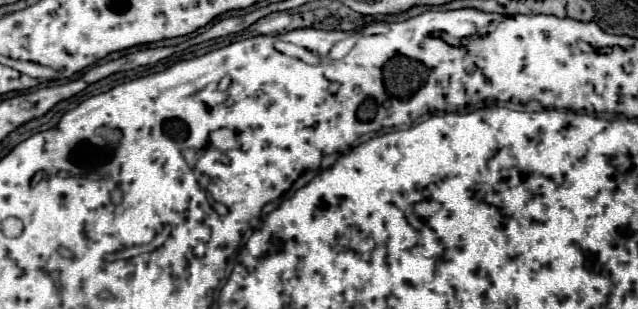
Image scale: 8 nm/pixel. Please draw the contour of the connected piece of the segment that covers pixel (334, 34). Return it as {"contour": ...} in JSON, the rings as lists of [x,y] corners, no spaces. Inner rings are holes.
{"contour":[[[300,28],[290,32],[286,35],[278,35],[280,39],[284,37],[284,41],[292,41],[298,47],[304,47],[312,53],[318,55],[326,55],[332,45],[338,41],[338,31],[324,31],[314,28]]]}

